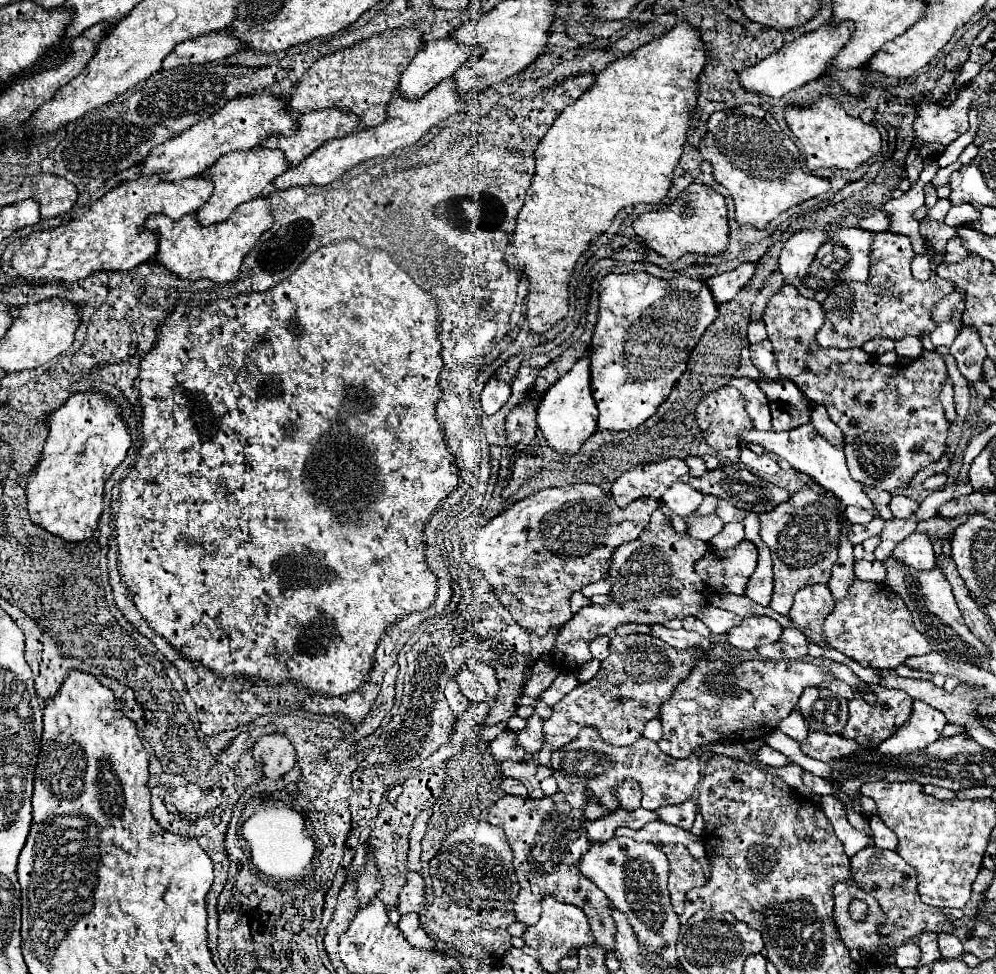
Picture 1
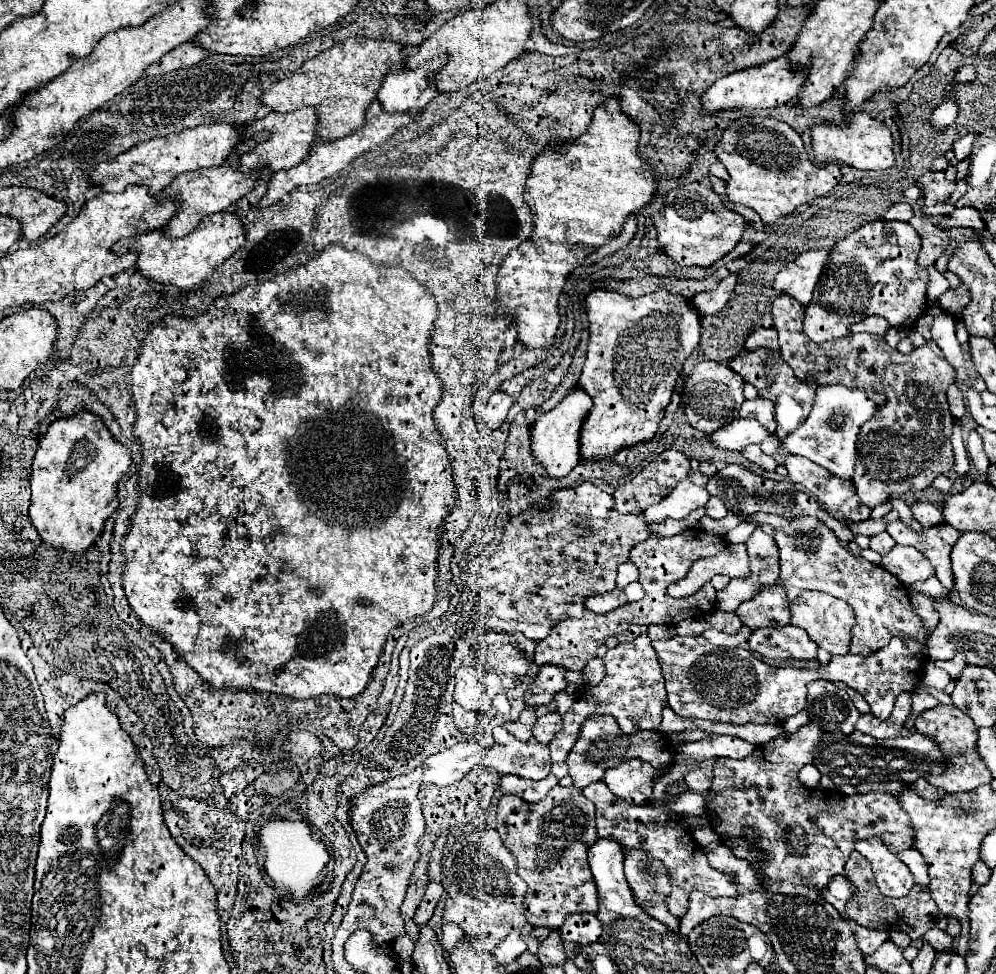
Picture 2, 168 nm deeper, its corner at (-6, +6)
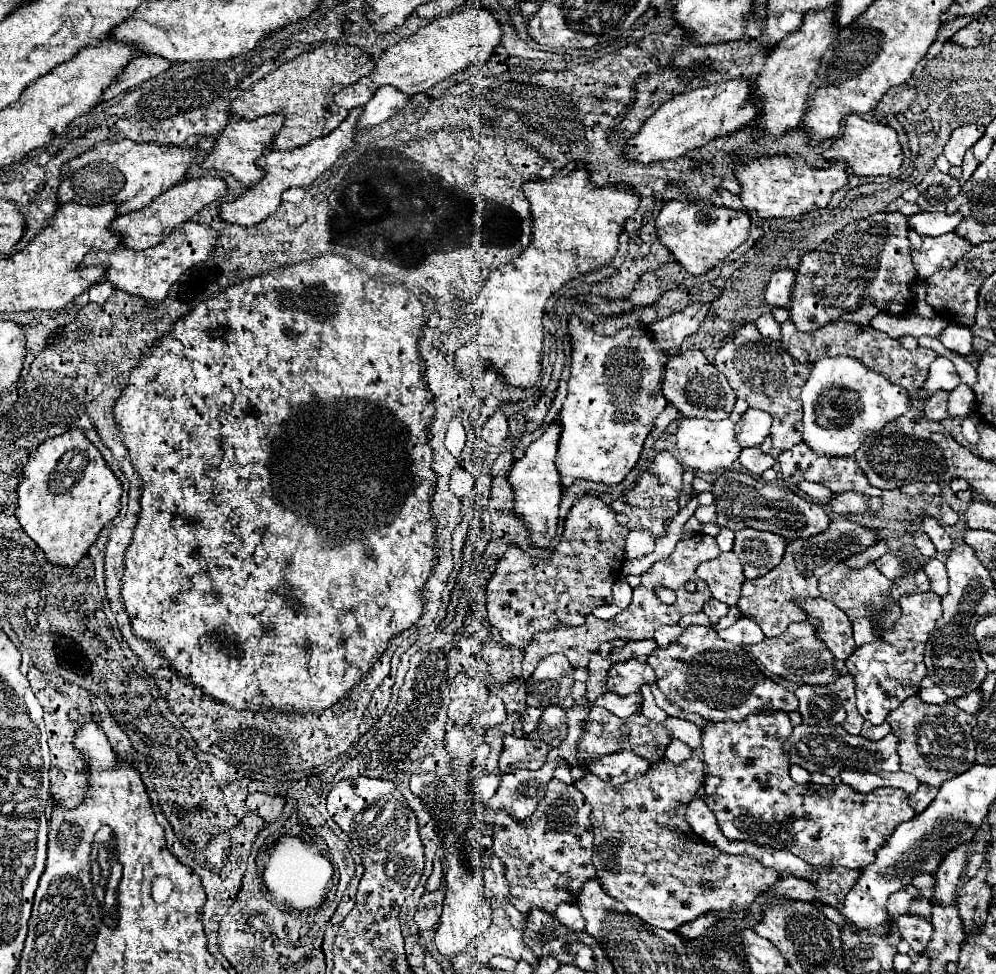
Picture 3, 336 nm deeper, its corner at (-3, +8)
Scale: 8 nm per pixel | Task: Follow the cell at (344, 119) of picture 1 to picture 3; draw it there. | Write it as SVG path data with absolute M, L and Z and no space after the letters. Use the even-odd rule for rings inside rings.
M265 115L265 117L259 117L259 119L253 119L253 121L247 121L247 119L233 119L229 121L229 125L223 129L221 137L217 139L213 151L209 153L209 157L205 159L203 167L205 169L217 169L217 171L227 171L231 175L235 175L235 179L243 185L253 185L257 181L261 181L261 177L265 175L265 171L257 165L259 157L263 153L267 153L271 149L271 143L277 135L277 131L285 125L285 117L281 115Z

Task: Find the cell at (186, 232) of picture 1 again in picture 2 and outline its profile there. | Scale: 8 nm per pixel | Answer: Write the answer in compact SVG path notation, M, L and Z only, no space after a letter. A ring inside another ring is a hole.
M214 213L206 215L200 221L200 225L182 239L168 239L160 233L160 229L156 229L146 235L123 238L113 245L112 251L118 255L129 251L138 253L136 263L142 277L154 283L178 287L180 291L190 291L202 287L202 281L210 279L214 269L222 265L228 257L232 257L242 243L244 243L244 231L240 219L234 213Z

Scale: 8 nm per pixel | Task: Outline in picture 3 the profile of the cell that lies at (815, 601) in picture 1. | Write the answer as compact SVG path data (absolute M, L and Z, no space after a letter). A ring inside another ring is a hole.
M795 597L795 605L801 607L801 611L807 615L807 619L815 619L815 635L819 641L825 641L827 649L837 657L837 659L847 659L849 653L855 649L853 641L853 625L849 617L837 609L837 605L817 597Z

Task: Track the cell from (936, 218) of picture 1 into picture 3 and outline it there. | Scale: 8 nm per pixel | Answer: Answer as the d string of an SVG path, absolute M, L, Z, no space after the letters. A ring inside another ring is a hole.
M969 149L969 153L965 153L965 159L963 159L963 165L961 165L961 169L963 169L963 175L961 175L961 179L959 179L961 185L973 175L973 171L977 169L977 165L979 165L979 161L975 161L975 157L973 157L973 153L971 153L971 149Z

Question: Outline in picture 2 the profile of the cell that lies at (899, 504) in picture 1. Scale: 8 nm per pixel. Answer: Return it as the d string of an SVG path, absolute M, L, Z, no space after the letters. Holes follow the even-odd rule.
M914 503L910 509L922 527L938 527L938 523L944 523L942 513L932 503Z

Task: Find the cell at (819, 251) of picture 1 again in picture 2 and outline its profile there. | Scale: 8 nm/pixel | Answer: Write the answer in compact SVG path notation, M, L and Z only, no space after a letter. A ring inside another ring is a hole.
M830 249L802 253L796 261L790 261L786 269L782 269L776 275L772 283L774 291L792 295L794 299L798 299L798 303L808 305L812 299L812 291L820 279L820 273L826 265L828 255L830 255Z

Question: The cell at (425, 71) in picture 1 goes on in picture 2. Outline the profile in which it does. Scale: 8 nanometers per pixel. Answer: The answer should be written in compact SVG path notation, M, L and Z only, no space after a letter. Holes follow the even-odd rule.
M444 57L426 61L418 69L398 69L384 77L378 91L378 101L388 113L414 113L428 105L436 95L436 87L430 79L432 71L440 69Z

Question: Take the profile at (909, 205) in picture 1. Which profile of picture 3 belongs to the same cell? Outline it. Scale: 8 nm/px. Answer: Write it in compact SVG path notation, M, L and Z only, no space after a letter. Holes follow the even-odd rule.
M909 229L911 241L911 257L913 265L921 279L931 277L937 269L953 265L965 249L969 249L969 241L959 237L957 233L945 233L941 237L925 237L919 235L915 229Z

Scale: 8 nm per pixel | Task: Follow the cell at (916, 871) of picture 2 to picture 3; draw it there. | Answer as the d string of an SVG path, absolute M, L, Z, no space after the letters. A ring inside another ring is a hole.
M917 873L911 881L911 885L915 885L927 899L933 897L933 877L929 873Z

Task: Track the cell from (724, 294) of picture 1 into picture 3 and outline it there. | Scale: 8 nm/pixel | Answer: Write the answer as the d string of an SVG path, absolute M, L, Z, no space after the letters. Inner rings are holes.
M693 303L685 309L671 313L651 325L651 333L659 345L659 349L665 351L677 351L685 337L693 335L699 325L703 323L707 311L711 309L711 303Z

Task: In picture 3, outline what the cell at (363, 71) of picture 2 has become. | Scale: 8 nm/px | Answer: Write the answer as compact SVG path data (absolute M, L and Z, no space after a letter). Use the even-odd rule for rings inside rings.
M347 43L325 45L309 53L301 53L293 61L281 65L277 71L263 77L259 83L247 89L241 97L237 97L231 103L229 111L232 115L239 115L243 119L257 119L261 115L271 115L271 113L285 115L287 123L273 139L271 150L294 149L307 145L317 137L325 137L325 133L331 133L343 123L349 111L335 105L333 101L335 93L353 85L359 77L367 75L373 69L375 69L373 55L365 53L357 45L347 45ZM325 115L331 115L331 117L325 117ZM321 117L325 117L325 131L321 131ZM311 133L315 135L313 139L311 139Z

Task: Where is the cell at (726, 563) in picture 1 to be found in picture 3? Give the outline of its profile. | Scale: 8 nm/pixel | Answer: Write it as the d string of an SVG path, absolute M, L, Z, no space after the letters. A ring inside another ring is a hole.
M733 551L721 553L717 559L703 561L695 573L699 579L707 581L715 599L729 606L737 604L737 591L741 591L745 577L743 567Z

